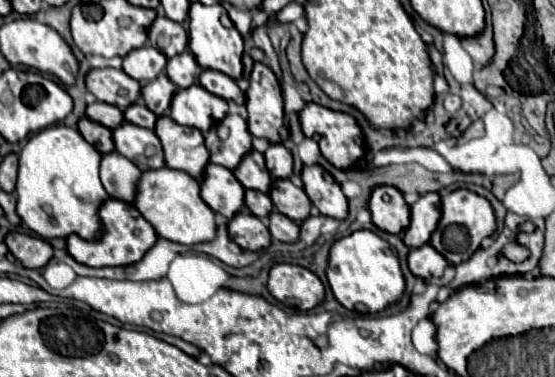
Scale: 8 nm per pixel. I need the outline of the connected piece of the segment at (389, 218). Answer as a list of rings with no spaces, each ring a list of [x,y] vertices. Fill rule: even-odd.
[[[376,187],[370,197],[372,221],[378,229],[388,233],[402,233],[410,223],[410,205],[404,201],[402,193],[396,187]],[[382,197],[390,197],[384,201]]]

